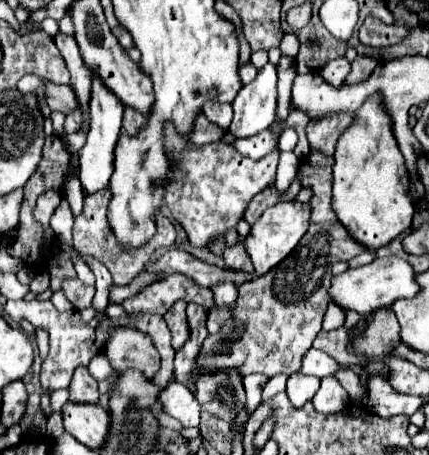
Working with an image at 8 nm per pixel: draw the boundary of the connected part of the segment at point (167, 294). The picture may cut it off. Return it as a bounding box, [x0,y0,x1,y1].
[123,275,213,315]

